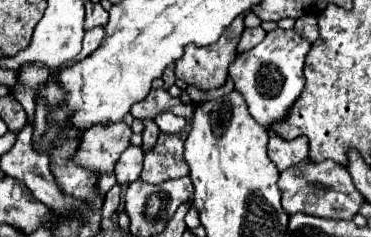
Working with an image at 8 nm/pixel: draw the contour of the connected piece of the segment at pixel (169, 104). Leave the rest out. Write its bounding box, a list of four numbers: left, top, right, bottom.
[130,90,196,120]

